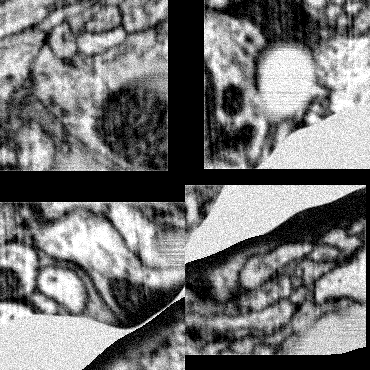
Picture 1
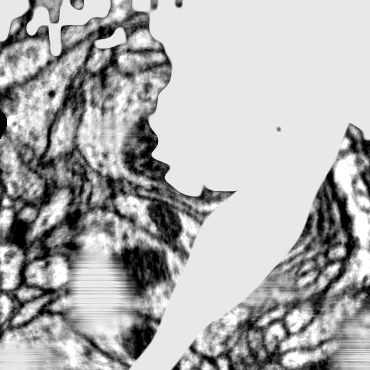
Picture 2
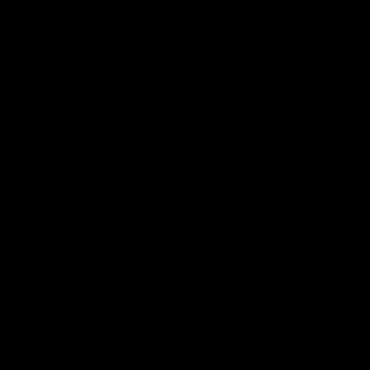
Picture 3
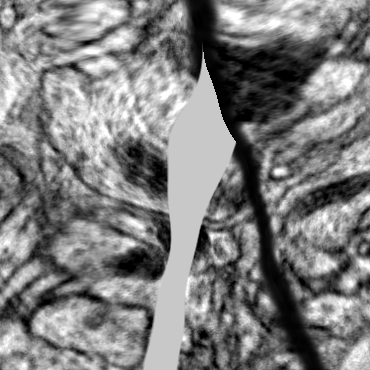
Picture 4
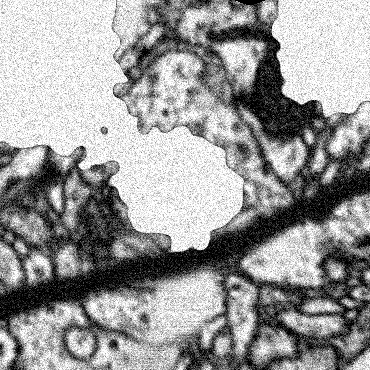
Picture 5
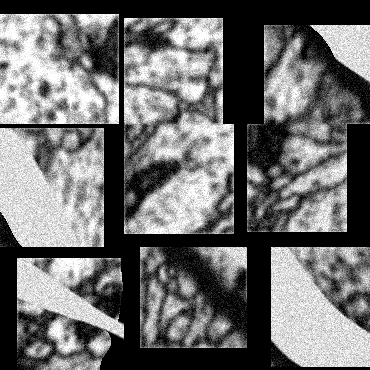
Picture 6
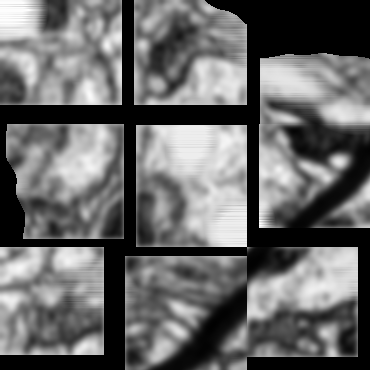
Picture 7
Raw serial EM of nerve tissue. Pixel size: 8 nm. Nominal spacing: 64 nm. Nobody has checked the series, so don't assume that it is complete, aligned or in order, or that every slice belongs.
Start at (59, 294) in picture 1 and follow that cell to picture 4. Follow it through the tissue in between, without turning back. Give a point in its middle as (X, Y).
(13, 240)

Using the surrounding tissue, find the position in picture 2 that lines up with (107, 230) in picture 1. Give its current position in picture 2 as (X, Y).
(102, 210)

